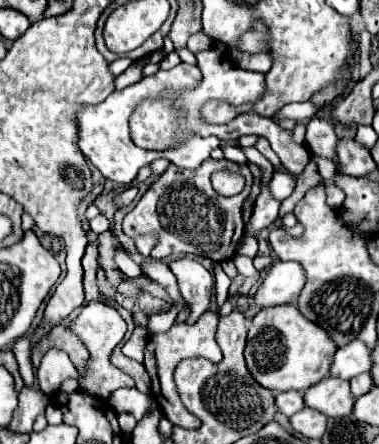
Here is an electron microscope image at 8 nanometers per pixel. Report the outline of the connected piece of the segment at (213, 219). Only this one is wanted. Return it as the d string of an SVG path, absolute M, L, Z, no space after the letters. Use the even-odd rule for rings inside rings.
M205 160L201 168L183 172L171 164L161 174L161 178L151 184L151 188L137 202L137 206L125 216L123 232L131 238L137 234L155 234L157 244L149 254L153 260L161 260L175 252L195 252L199 256L211 258L213 262L229 260L235 256L237 244L241 242L241 212L251 184L253 176L245 164L235 164L229 160ZM217 170L243 172L247 184L241 196L225 198L213 190L209 178Z

